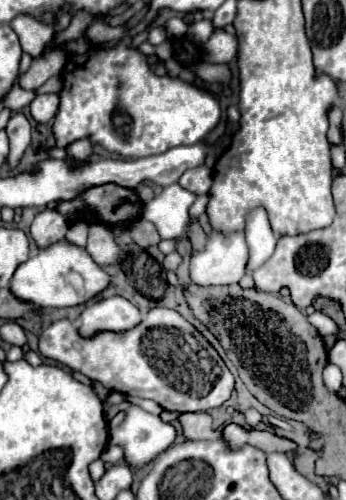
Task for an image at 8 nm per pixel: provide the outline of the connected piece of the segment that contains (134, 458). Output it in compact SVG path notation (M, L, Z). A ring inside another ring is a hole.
M130 405L122 423L112 431L109 442L124 449L124 461L130 467L144 467L156 455L166 451L176 439L176 429L158 415L146 413L138 405Z

